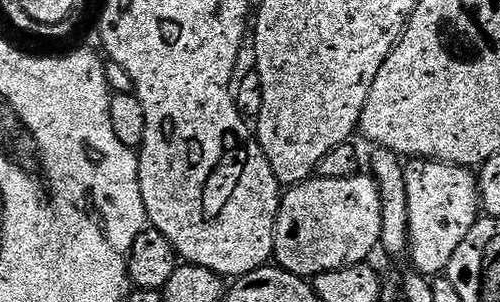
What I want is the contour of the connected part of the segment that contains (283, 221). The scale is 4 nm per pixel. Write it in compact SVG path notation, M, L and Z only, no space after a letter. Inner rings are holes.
M358 173L349 177L339 177L338 179L322 179L320 177L310 177L304 183L290 186L288 190L282 194L281 207L277 210L277 228L273 234L273 259L276 266L283 268L302 277L316 277L327 273L328 271L338 271L344 267L356 267L364 264L365 259L374 250L378 250L381 242L381 229L383 223L383 209L381 208L381 198L379 197L379 189L377 182L373 176L368 173Z

